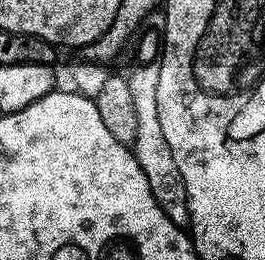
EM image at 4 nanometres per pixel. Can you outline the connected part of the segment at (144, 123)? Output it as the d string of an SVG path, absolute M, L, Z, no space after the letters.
M160 62L137 63L127 78L131 85L131 97L135 100L135 113L139 116L139 130L135 133L135 141L131 144L133 156L139 161L143 173L147 173L147 181L151 185L151 193L155 193L155 201L175 221L175 225L184 228L189 222L189 206L187 205L187 189L183 185L183 176L179 173L179 165L175 165L175 157L163 138L163 129L159 125L159 69Z

